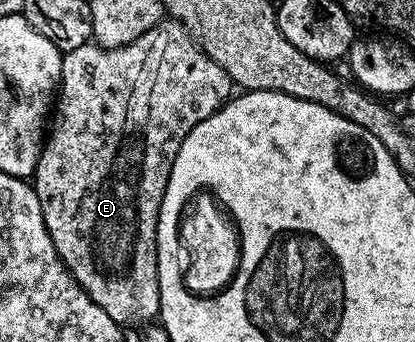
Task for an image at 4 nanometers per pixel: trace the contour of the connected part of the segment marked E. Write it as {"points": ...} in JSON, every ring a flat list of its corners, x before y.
{"points":[[162,18,147,34,139,34,135,42,124,44,118,48,102,48,96,42,79,46,75,50,64,53,61,57,61,83,55,96,55,111,51,116,51,127,47,139,42,143,41,153,37,159,37,169,33,171,31,183,37,192,39,206,43,210,43,222,47,226,47,234,51,234,51,242,59,254,59,258,67,266,67,270,79,282,79,286,111,318,115,323,148,325,158,319,161,310,161,295,159,294,159,270,157,269,157,223,159,210,163,202,163,194,167,190,167,182,171,178,171,166,175,166,175,158,191,130,199,122,209,117,210,112,216,112,222,104,230,99,235,85,215,61,210,58,193,40,191,34,179,21,172,18]]}

